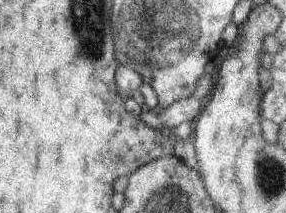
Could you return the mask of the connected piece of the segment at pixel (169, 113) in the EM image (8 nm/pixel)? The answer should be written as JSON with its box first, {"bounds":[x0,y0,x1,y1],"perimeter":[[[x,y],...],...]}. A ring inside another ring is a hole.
{"bounds":[139,96,204,130],"perimeter":[[[194,96],[180,99],[172,102],[170,106],[166,106],[161,114],[157,114],[156,110],[146,110],[141,112],[139,118],[142,119],[144,124],[147,124],[154,130],[161,128],[172,129],[178,126],[181,122],[193,123],[198,116],[198,110],[204,102]]]}

